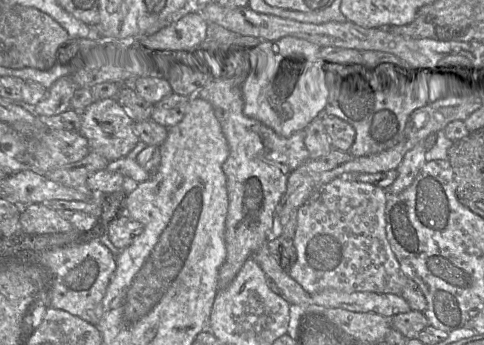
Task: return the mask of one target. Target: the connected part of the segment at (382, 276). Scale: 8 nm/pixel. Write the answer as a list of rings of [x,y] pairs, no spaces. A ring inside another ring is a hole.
[[[342,174],[323,185],[298,208],[293,238],[297,258],[289,275],[310,295],[325,289],[401,295],[409,278],[404,275],[386,236],[386,189],[356,181],[354,174]]]

